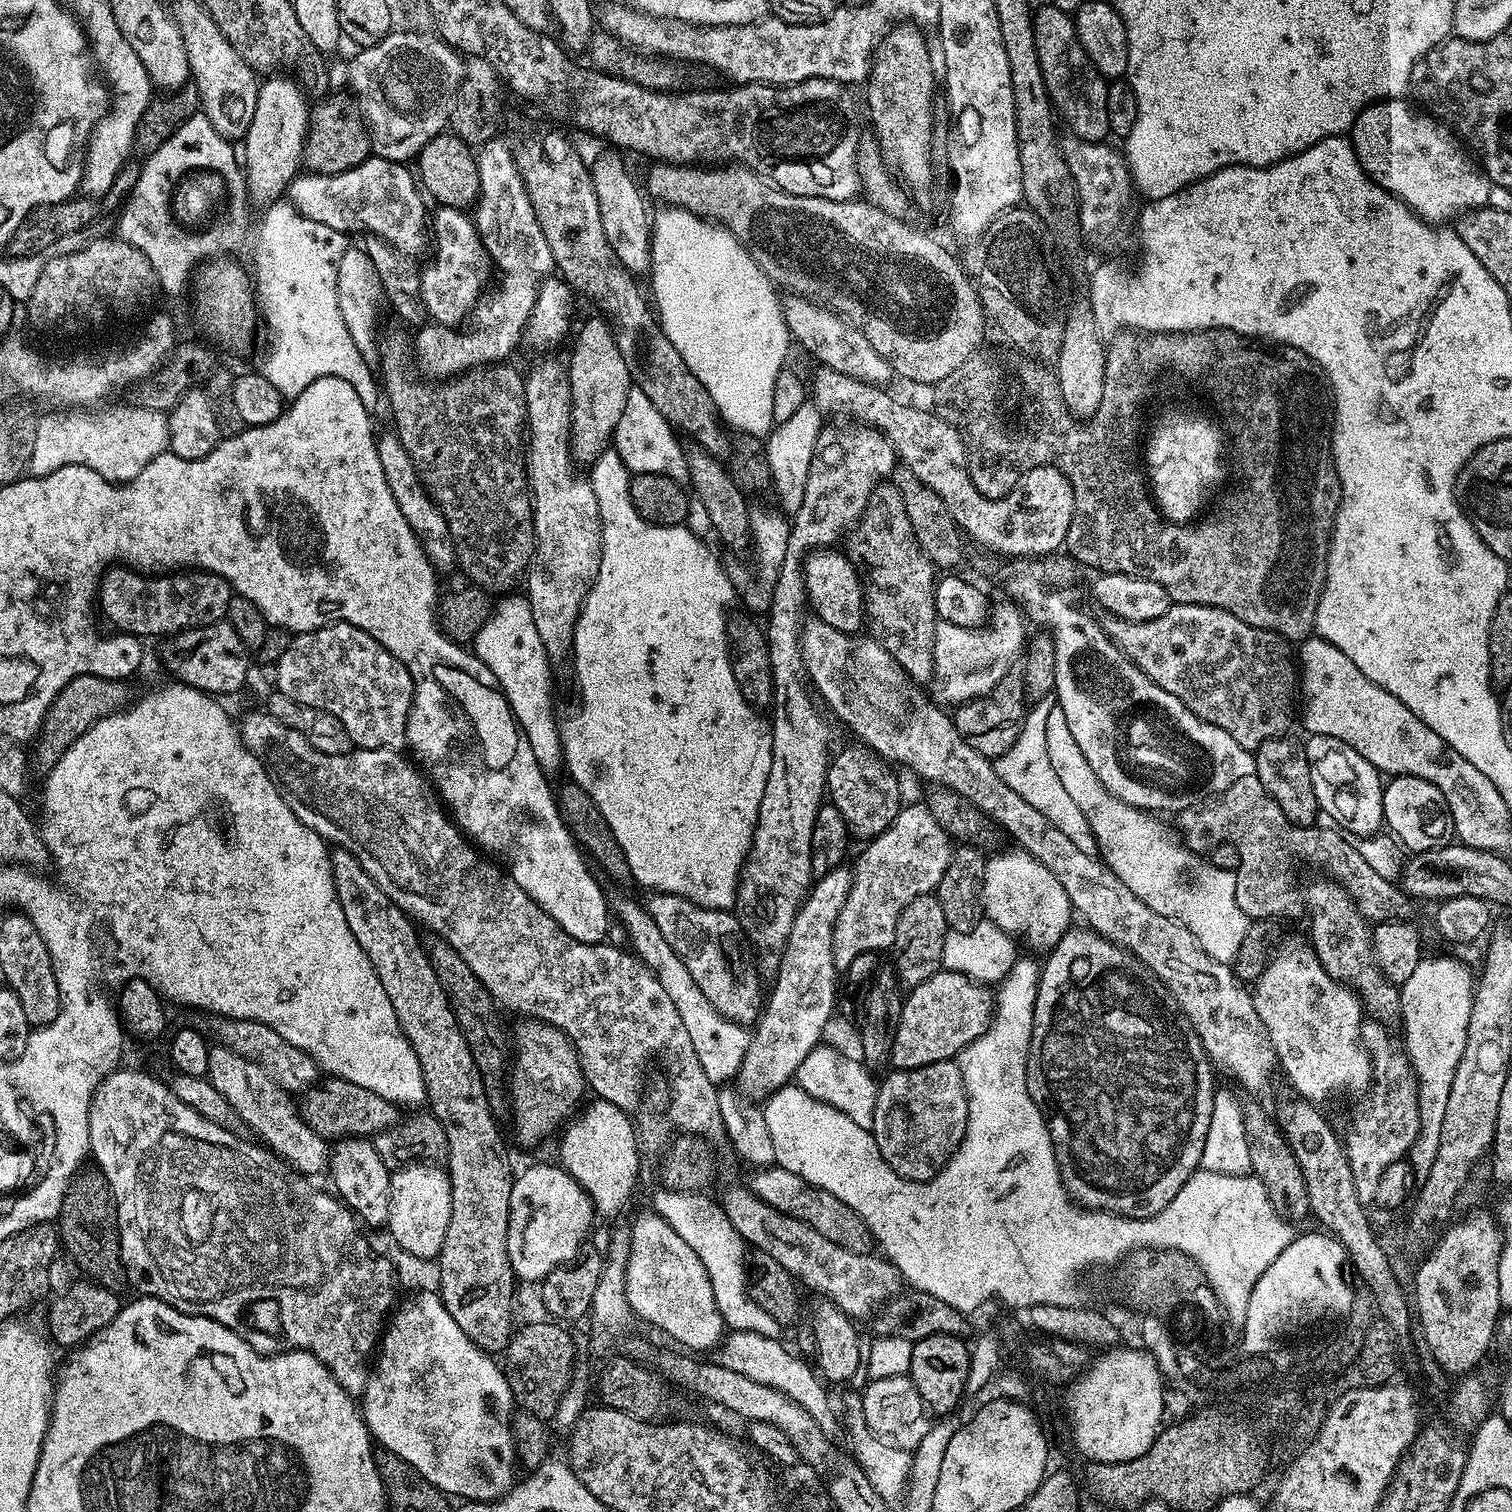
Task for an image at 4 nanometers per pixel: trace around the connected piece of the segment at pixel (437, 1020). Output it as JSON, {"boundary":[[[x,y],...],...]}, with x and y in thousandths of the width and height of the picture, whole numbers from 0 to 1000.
{"boundary":[[[220,560],[218,563],[218,569],[220,571],[221,589],[224,594],[224,599],[226,599],[226,604],[229,607],[229,612],[231,612],[231,618],[234,618],[237,626],[239,626],[242,634],[245,634],[245,639],[247,639],[247,644],[250,644],[250,649],[253,649],[253,655],[255,655],[255,660],[258,660],[258,665],[261,665],[261,671],[263,673],[265,681],[267,682],[267,686],[271,689],[271,692],[279,705],[280,718],[282,718],[282,732],[286,732],[284,733],[285,737],[288,738],[292,745],[292,747],[295,747],[295,753],[296,753],[295,776],[297,782],[299,782],[299,800],[298,800],[298,811],[295,811],[295,819],[292,821],[292,827],[290,831],[292,837],[291,860],[295,864],[298,872],[300,872],[300,874],[303,874],[303,880],[306,880],[306,882],[308,882],[308,885],[311,885],[311,888],[313,888],[323,896],[333,895],[340,880],[340,875],[339,876],[339,849],[340,850],[340,842],[339,841],[339,835],[336,831],[336,806],[337,806],[337,790],[339,789],[340,774],[339,775],[339,770],[336,768],[336,762],[333,760],[333,754],[331,752],[331,746],[328,744],[329,739],[327,737],[324,729],[321,726],[321,721],[320,720],[319,713],[316,710],[316,705],[313,705],[313,697],[311,697],[311,692],[308,692],[308,687],[306,684],[306,681],[302,675],[302,672],[299,669],[299,666],[296,665],[295,657],[287,644],[286,637],[283,635],[281,625],[279,624],[279,619],[278,622],[277,618],[275,617],[276,616],[276,612],[273,610],[265,600],[261,597],[258,597],[258,594],[255,594],[255,591],[247,583],[247,581],[245,581],[245,578],[242,578],[242,575],[239,575],[239,573],[237,570],[237,567],[234,567],[234,565],[231,565],[228,561]]]}

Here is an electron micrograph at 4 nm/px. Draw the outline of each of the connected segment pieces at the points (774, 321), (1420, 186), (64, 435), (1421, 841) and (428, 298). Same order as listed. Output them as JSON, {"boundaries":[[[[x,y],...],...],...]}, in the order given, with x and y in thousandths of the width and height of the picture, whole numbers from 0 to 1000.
{"boundaries":[[[[452,139],[437,140],[439,140],[433,142],[431,146],[430,178],[431,198],[435,207],[437,218],[446,231],[448,231],[451,239],[454,239],[470,261],[477,278],[480,279],[482,284],[489,283],[487,284],[491,284],[493,288],[507,289],[512,253],[516,246],[519,245],[519,237],[522,228],[517,196],[493,165],[481,153]]],[[[927,65],[910,67],[903,71],[894,82],[894,98],[902,114],[921,130],[928,133],[942,147],[953,148],[977,138],[983,137],[986,119],[970,101],[966,91],[954,80],[937,72],[935,73],[929,67]]],[[[88,269],[88,270],[75,270],[73,272],[66,272],[64,275],[52,275],[54,274],[50,274],[48,278],[29,278],[27,280],[23,281],[24,289],[22,292],[22,300],[20,303],[19,309],[21,314],[30,315],[33,313],[36,311],[38,311],[41,308],[60,308],[60,311],[62,311],[70,317],[74,321],[79,321],[80,320],[85,320],[89,316],[91,316],[91,313],[94,313],[94,311],[97,311],[98,306],[102,303],[104,303],[108,299],[111,298],[111,276],[108,272],[104,271],[99,271],[99,270],[93,270],[92,269]]],[[[921,513],[919,517],[915,519],[915,545],[917,550],[934,565],[954,559],[959,553],[959,540],[951,522],[937,513]]],[[[291,136],[288,139],[289,140],[286,143],[285,141],[284,143],[284,159],[285,161],[286,159],[288,161],[288,165],[286,167],[286,173],[283,175],[281,174],[278,179],[278,199],[288,214],[299,216],[304,212],[302,211],[309,204],[310,206],[313,203],[313,199],[318,194],[317,180],[318,167],[314,167],[316,161],[313,158],[313,146],[310,144],[309,146],[305,138]]]]}

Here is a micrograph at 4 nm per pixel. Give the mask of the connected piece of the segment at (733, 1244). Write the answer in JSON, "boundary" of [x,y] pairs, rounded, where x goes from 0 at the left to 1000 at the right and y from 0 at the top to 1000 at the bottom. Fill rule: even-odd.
{"boundary":[[[437,787],[437,789],[432,792],[431,796],[433,803],[442,809],[446,815],[464,833],[464,837],[469,843],[470,849],[472,851],[472,861],[474,862],[474,866],[479,876],[488,881],[515,884],[517,876],[495,859],[496,845],[493,842],[493,823],[488,813],[483,811],[483,806],[478,802],[477,797],[468,794],[466,790],[441,787]]]}

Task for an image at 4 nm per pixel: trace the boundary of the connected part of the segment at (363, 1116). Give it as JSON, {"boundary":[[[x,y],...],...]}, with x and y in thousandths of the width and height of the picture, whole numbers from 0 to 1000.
{"boundary":[[[215,714],[211,718],[207,719],[200,727],[202,727],[201,730],[200,728],[201,741],[212,753],[218,755],[248,753],[250,749],[262,745],[266,741],[265,733],[263,731],[247,724],[247,721],[242,721],[242,718],[234,718],[234,716],[231,714]]]}

